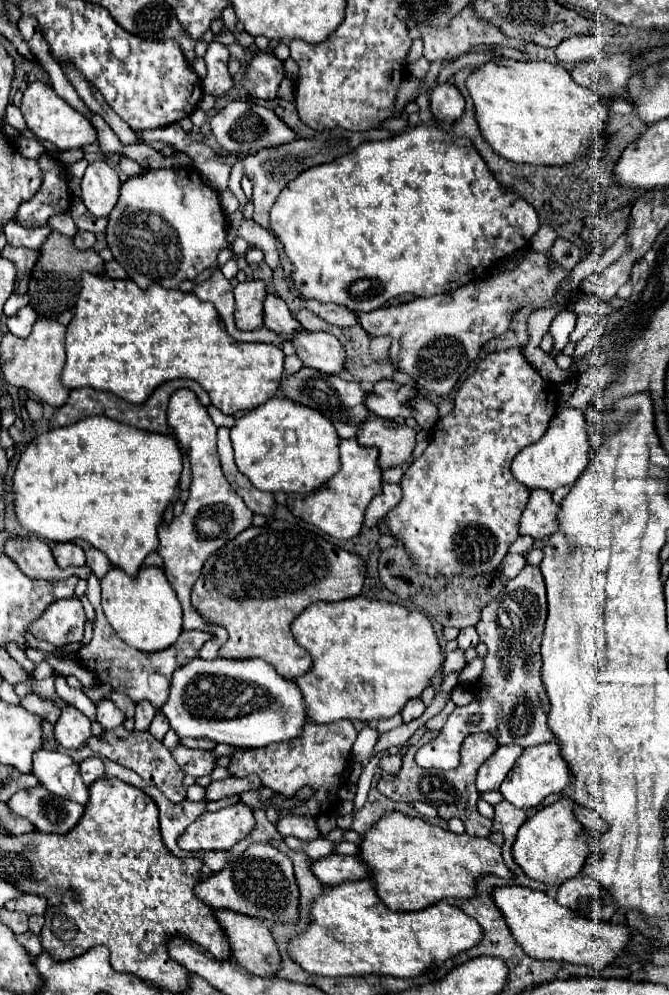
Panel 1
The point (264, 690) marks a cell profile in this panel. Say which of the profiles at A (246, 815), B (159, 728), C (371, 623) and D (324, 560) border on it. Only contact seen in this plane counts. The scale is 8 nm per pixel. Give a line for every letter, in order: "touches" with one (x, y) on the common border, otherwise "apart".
A: apart
B: touches (166, 717)
C: touches (304, 700)
D: touches (260, 659)

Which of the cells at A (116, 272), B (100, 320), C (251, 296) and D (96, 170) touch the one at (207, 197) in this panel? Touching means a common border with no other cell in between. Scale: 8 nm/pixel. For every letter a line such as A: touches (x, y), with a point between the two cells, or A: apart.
A: touches (123, 267)
B: touches (151, 285)
C: apart
D: touches (117, 201)

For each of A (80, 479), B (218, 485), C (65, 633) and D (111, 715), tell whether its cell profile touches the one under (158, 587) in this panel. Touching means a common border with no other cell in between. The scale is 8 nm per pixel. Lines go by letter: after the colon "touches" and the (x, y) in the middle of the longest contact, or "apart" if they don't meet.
A: touches (125, 572)
B: touches (173, 590)
C: apart
D: apart

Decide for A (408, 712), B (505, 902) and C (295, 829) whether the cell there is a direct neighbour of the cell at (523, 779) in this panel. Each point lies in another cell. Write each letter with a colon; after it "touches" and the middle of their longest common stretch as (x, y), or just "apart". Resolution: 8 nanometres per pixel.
A: apart
B: apart
C: apart

